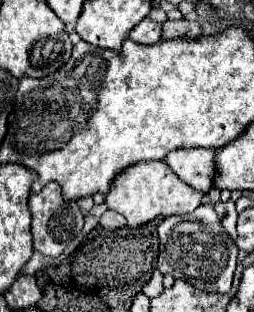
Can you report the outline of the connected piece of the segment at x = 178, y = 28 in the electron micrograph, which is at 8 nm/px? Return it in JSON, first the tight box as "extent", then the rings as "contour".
{"extent":[163,20,201,40],"contour":[[[179,20],[163,24],[163,40],[197,40],[201,36],[201,28],[197,22]]]}

